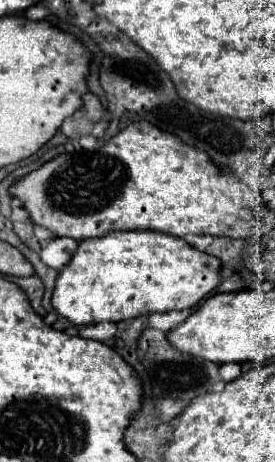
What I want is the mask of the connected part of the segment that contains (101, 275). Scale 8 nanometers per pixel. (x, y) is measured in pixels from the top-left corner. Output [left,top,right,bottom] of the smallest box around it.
[51,231,221,325]

